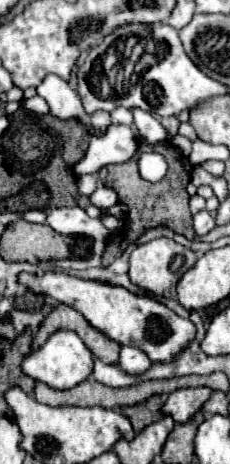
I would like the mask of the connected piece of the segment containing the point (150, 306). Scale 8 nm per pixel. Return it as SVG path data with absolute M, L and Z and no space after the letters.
M20 273L18 283L38 295L52 297L56 303L74 307L90 321L90 325L94 325L94 329L106 333L106 337L118 341L120 345L128 345L122 347L118 361L118 365L128 375L142 375L146 369L150 369L152 361L174 361L174 357L182 353L182 349L186 349L186 345L196 337L196 325L192 321L178 317L174 311L170 311L166 305L158 303L152 297L138 297L122 287L112 287L98 281L84 281L64 273L44 273L42 277L32 273Z

